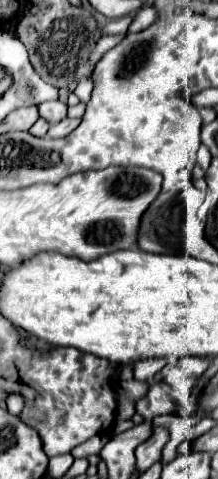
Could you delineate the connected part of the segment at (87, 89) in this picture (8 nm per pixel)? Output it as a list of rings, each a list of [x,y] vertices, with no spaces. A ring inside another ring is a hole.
[[[87,76],[87,78],[83,78],[81,82],[79,82],[79,86],[75,88],[75,94],[79,96],[79,100],[81,102],[89,102],[89,98],[91,98],[91,88],[93,88],[93,82],[91,82],[91,78]]]

